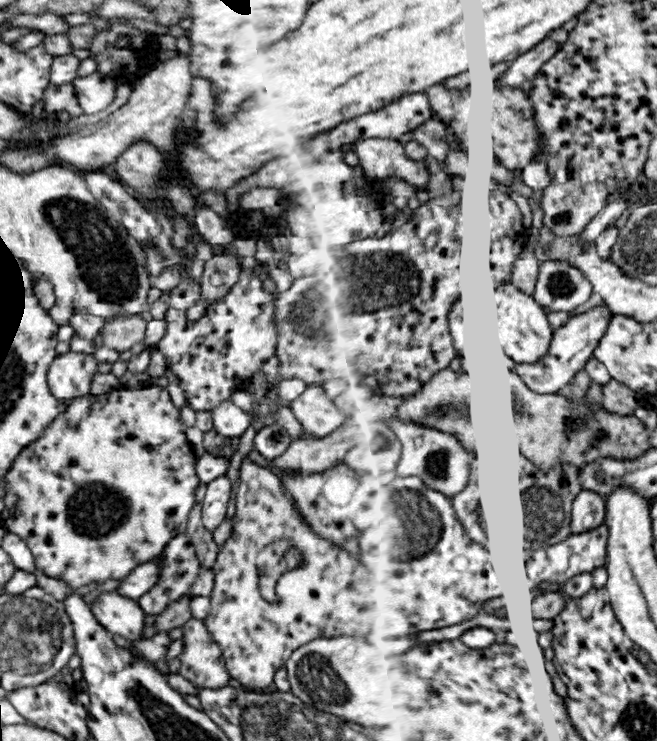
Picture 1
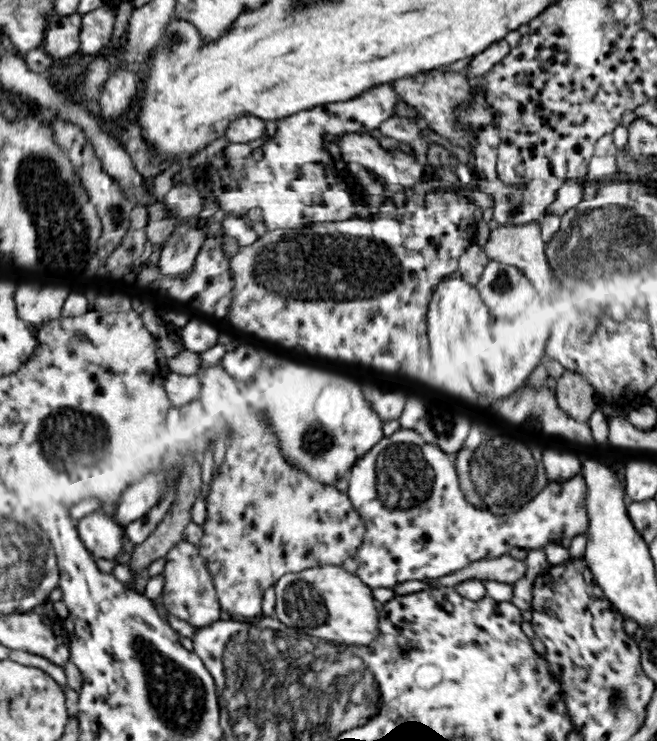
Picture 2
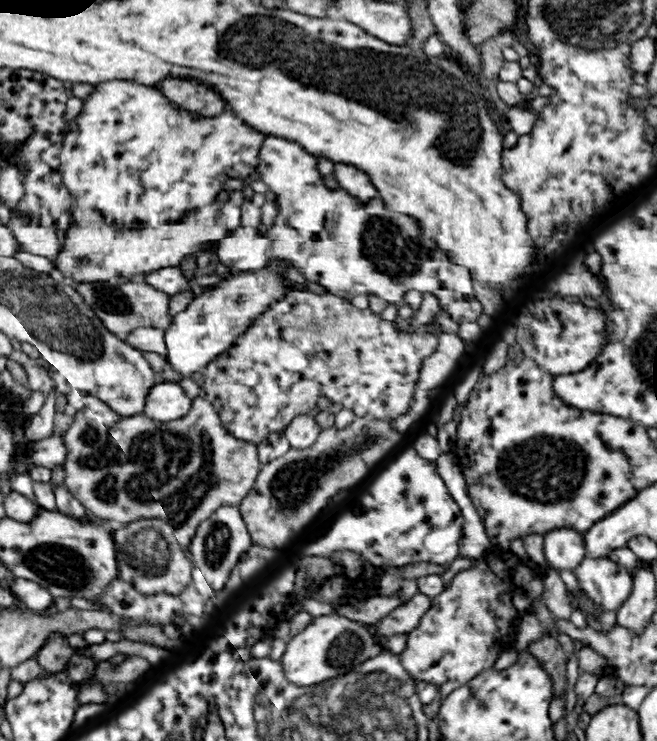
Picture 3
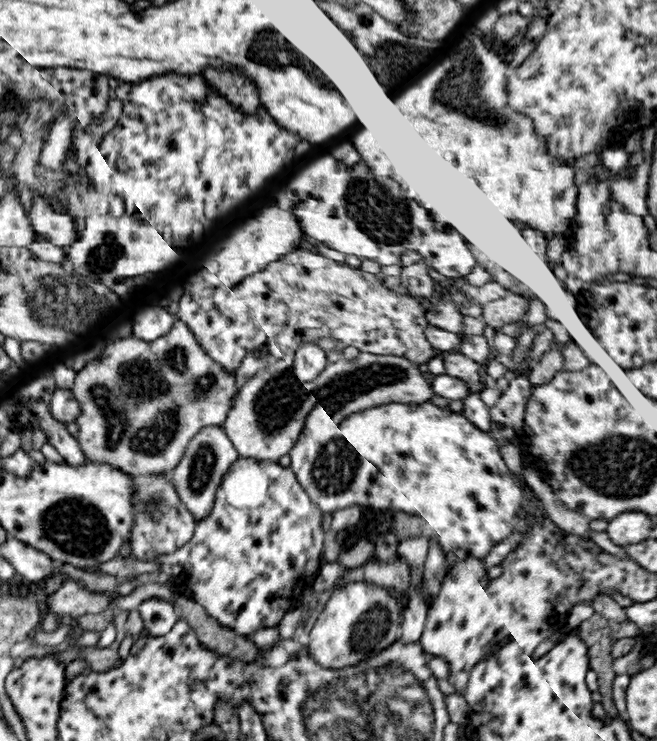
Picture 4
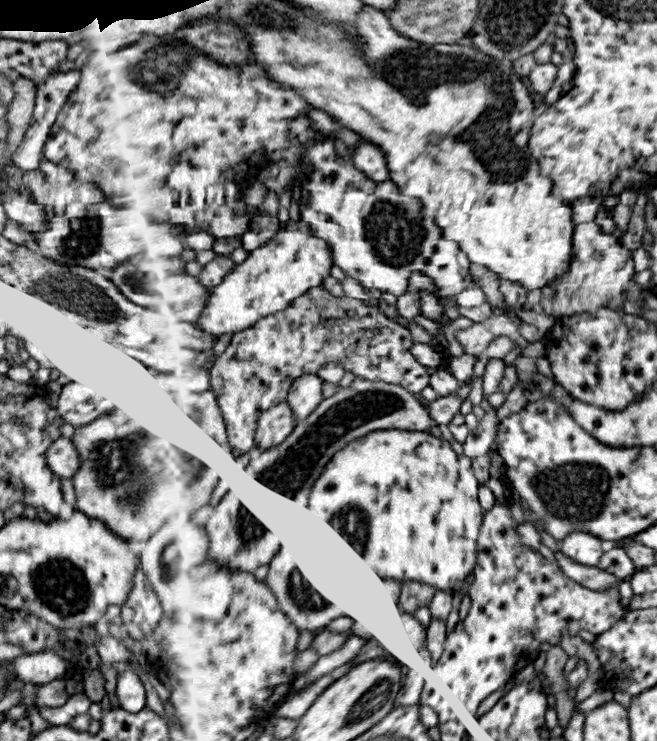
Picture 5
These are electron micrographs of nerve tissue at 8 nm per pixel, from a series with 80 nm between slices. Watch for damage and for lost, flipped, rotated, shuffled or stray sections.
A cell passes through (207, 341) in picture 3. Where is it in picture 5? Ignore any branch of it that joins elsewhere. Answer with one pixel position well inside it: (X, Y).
(294, 262)

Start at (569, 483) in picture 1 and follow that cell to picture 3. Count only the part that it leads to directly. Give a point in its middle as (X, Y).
(150, 561)

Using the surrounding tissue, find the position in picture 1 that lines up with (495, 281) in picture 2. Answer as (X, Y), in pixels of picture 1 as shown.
(546, 283)

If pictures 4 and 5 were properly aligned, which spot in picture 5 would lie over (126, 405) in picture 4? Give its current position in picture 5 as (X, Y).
(115, 461)

